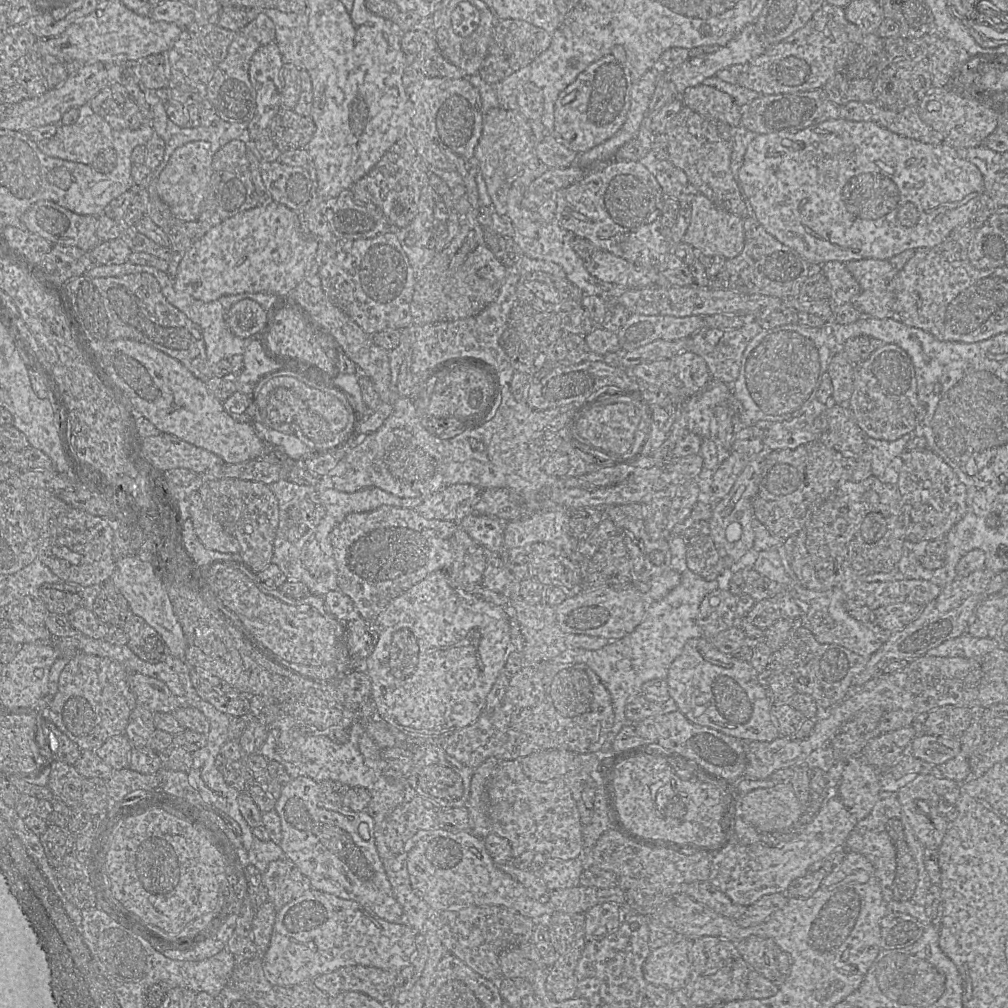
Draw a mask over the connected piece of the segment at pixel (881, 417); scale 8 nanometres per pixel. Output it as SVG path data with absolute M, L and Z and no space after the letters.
M884 344L868 359L854 365L853 393L846 405L864 433L887 441L916 433L919 399L915 370L908 353L895 344Z

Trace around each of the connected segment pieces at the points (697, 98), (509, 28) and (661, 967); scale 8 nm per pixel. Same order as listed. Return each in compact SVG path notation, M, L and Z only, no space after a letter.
M700 84L687 88L678 96L683 104L702 117L725 123L731 127L741 125L741 110L727 93L714 87Z
M496 20L488 54L478 73L488 84L495 85L512 73L530 64L551 44L552 34L524 20Z
M679 936L675 941L654 949L643 965L645 980L669 991L685 989L691 974L690 938Z

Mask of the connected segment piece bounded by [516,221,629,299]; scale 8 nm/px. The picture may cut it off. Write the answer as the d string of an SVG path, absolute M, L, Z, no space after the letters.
M555 221L541 223L536 239L516 237L522 255L530 259L543 260L560 265L566 273L566 278L577 286L584 295L598 295L604 299L617 299L629 289L626 286L604 282L592 276L586 269L585 261L579 257L572 246L575 235L560 227Z

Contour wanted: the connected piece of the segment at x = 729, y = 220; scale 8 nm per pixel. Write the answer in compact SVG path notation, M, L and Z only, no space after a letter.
M702 193L691 202L691 221L683 241L690 244L700 256L723 256L726 259L738 256L745 245L744 219L717 206Z

